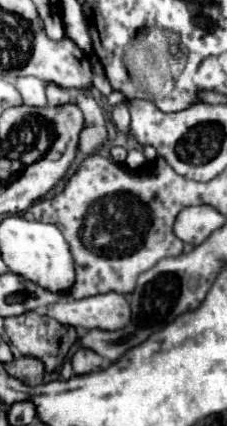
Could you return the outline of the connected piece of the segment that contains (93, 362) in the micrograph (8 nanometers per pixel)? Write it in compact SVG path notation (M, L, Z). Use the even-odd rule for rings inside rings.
M77 349L77 353L71 357L71 363L73 363L73 371L77 375L97 371L105 365L103 357L97 357L97 353L93 353L91 349Z

